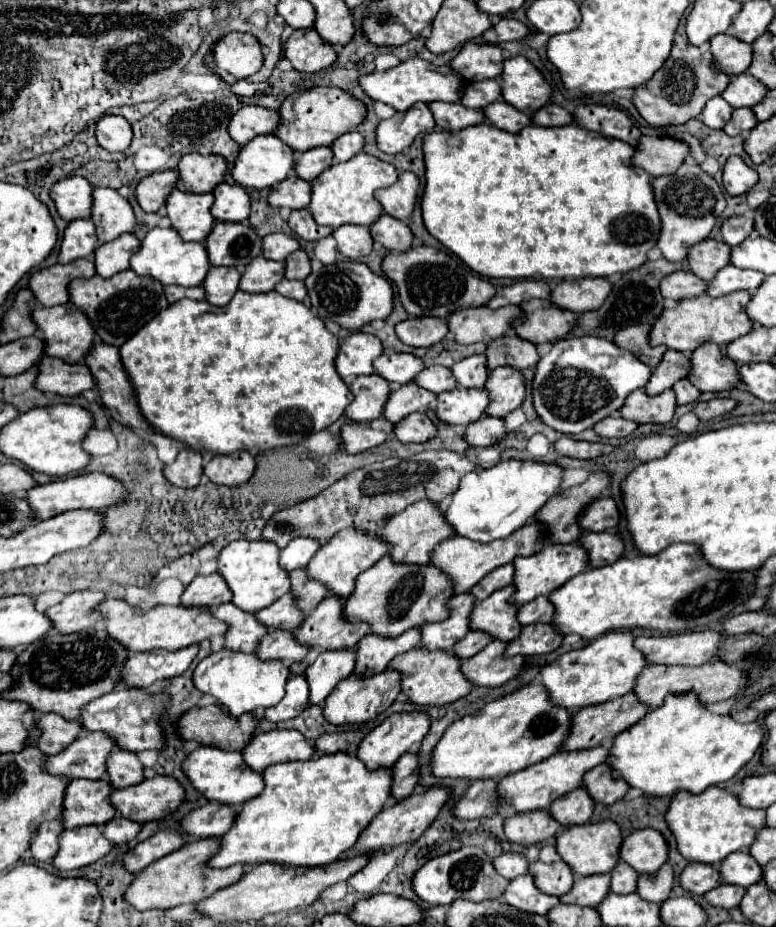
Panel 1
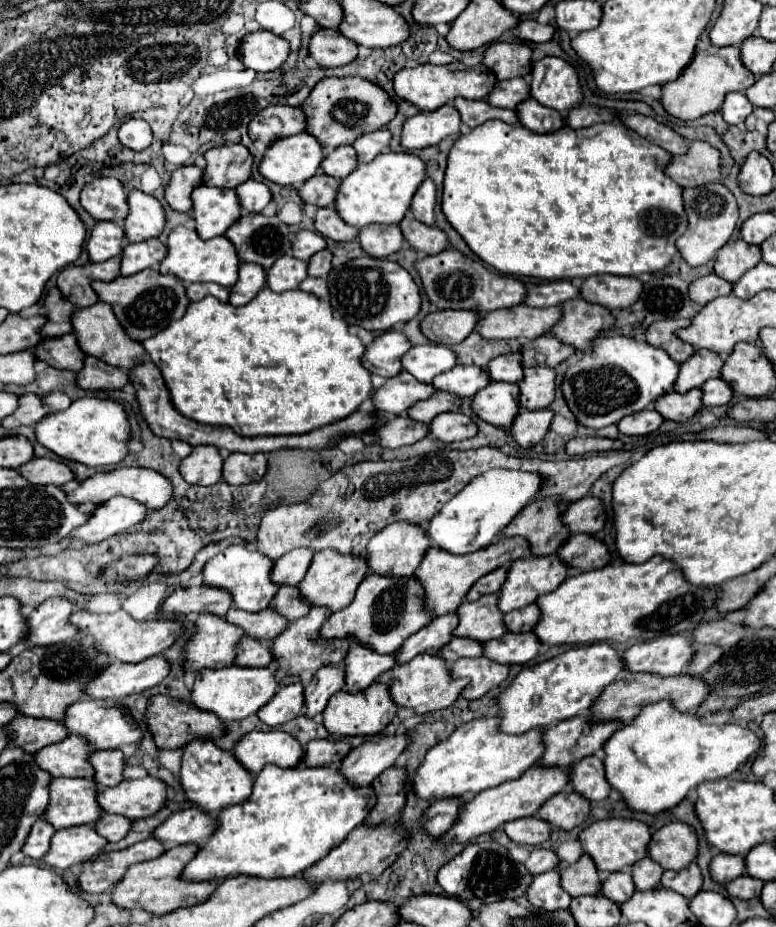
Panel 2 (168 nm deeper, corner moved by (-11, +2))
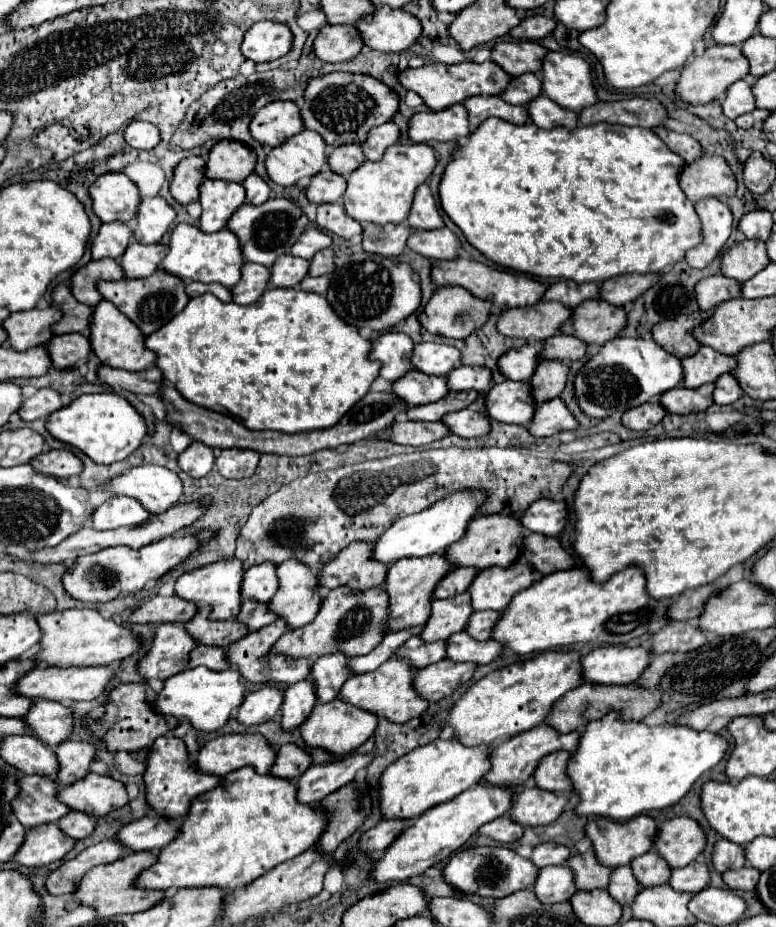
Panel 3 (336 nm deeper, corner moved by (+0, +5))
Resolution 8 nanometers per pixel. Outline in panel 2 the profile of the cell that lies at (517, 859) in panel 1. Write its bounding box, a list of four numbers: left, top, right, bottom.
[525,848,559,876]

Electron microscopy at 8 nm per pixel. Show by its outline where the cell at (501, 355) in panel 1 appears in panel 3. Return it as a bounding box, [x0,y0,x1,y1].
[542,335,588,361]

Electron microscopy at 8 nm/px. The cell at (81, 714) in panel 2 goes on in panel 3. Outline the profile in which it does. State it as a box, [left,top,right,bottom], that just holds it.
[22,699,74,747]

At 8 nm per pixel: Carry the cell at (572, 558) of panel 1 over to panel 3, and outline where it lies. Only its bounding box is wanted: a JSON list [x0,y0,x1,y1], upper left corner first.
[468,559,534,611]

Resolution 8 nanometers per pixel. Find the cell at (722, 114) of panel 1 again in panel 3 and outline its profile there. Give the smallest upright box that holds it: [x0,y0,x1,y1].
[722,77,756,119]

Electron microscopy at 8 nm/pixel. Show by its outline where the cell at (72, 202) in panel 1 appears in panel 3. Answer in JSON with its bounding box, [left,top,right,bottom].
[92,173,140,221]

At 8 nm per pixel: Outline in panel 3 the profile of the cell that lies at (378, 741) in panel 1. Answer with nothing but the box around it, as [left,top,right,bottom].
[296,753,372,803]

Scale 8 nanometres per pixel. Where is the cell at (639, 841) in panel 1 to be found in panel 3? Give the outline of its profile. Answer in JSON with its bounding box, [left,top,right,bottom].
[654,817,706,869]

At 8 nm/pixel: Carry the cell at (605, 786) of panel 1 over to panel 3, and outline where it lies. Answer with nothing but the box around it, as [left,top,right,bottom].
[534,751,572,793]

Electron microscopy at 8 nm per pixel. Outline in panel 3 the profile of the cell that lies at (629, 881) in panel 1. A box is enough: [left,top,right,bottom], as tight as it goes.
[630,851,672,887]

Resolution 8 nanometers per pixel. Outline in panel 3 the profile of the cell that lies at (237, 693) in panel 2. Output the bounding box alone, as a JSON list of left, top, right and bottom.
[154,667,244,733]

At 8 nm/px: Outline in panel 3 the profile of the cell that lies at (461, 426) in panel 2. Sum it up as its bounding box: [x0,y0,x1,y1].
[444,409,492,439]

